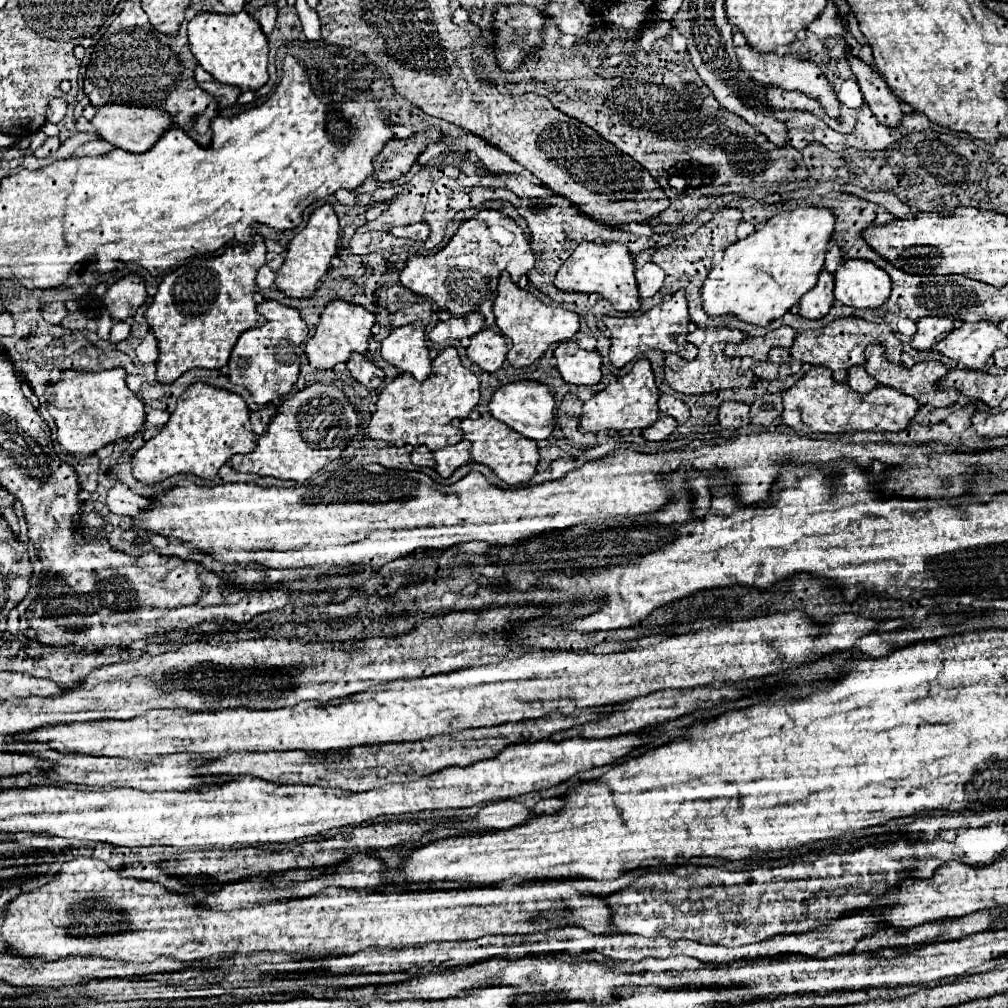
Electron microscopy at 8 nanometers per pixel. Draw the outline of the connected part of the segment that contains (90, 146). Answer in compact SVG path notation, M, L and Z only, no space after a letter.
M92 140L92 142L82 144L72 156L74 158L80 158L80 156L98 156L98 154L106 154L106 152L110 152L110 144L106 140Z

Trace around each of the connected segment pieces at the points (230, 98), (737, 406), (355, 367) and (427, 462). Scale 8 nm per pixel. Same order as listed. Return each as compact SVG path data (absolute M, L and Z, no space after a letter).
M202 82L200 84L202 90L206 90L208 94L216 96L220 108L226 108L226 106L232 106L236 102L236 98L240 96L240 88L238 86L228 86L228 84L222 84L222 82Z
M724 402L718 412L718 422L722 428L742 428L750 424L750 406L742 402Z
M354 354L350 360L348 360L348 370L350 370L350 374L354 376L354 380L358 380L364 388L368 388L368 390L378 390L380 388L380 384L382 384L382 380L386 378L386 374L372 362L372 360L368 360L366 356L358 356L358 354Z
M426 446L414 448L414 452L412 452L412 464L416 464L416 466L428 466L428 468L436 466L434 456L432 456L432 452Z

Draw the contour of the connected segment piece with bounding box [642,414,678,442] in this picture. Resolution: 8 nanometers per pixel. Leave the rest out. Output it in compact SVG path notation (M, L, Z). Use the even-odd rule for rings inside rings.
M660 414L660 418L652 426L642 430L642 436L646 440L654 440L654 442L656 440L668 440L668 436L676 430L676 426L678 426L678 422L674 418L666 416L666 414Z

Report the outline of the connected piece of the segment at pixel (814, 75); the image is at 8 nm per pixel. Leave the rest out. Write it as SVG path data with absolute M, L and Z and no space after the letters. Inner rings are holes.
M736 32L734 34L734 48L738 52L738 58L740 58L740 64L742 64L742 70L750 72L750 76L754 76L754 80L762 82L762 84L770 84L770 86L778 86L782 90L798 90L798 92L804 92L808 98L814 98L820 102L820 106L824 108L824 112L838 120L840 118L840 102L836 98L836 92L832 90L832 86L828 84L826 76L822 74L822 70L812 62L812 60L806 60L806 58L800 58L800 56L794 56L794 54L786 54L786 56L778 56L776 52L768 52L768 54L762 54L762 52L756 52L754 48L748 46L744 34Z

